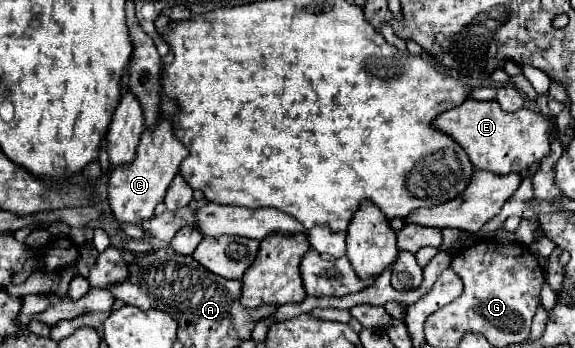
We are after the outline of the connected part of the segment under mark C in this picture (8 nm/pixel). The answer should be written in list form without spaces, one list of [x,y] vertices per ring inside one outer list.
[[[159,116],[151,130],[141,134],[137,154],[131,164],[121,164],[113,168],[109,180],[109,208],[119,222],[139,224],[143,218],[151,218],[155,206],[165,198],[165,192],[179,172],[179,164],[189,154],[187,146],[173,134],[173,124],[169,118]]]

